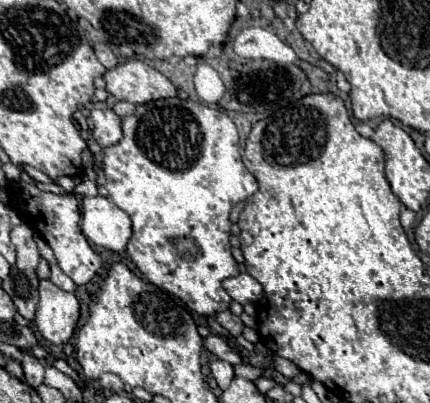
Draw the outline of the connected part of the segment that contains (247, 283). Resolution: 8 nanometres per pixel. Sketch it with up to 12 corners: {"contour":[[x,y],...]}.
{"contour":[[250,274],[222,282],[232,300],[240,304],[262,298],[262,286]]}

